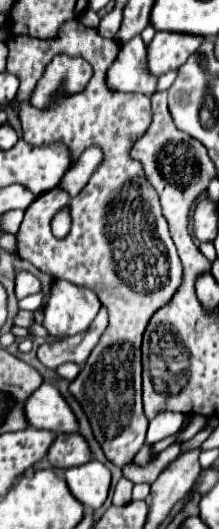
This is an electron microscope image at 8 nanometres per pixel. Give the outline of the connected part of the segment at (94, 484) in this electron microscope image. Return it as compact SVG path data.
M89 460L83 466L69 468L65 472L67 486L71 494L91 510L97 510L103 506L109 494L109 482L111 482L111 472L105 468L105 464L97 460Z

